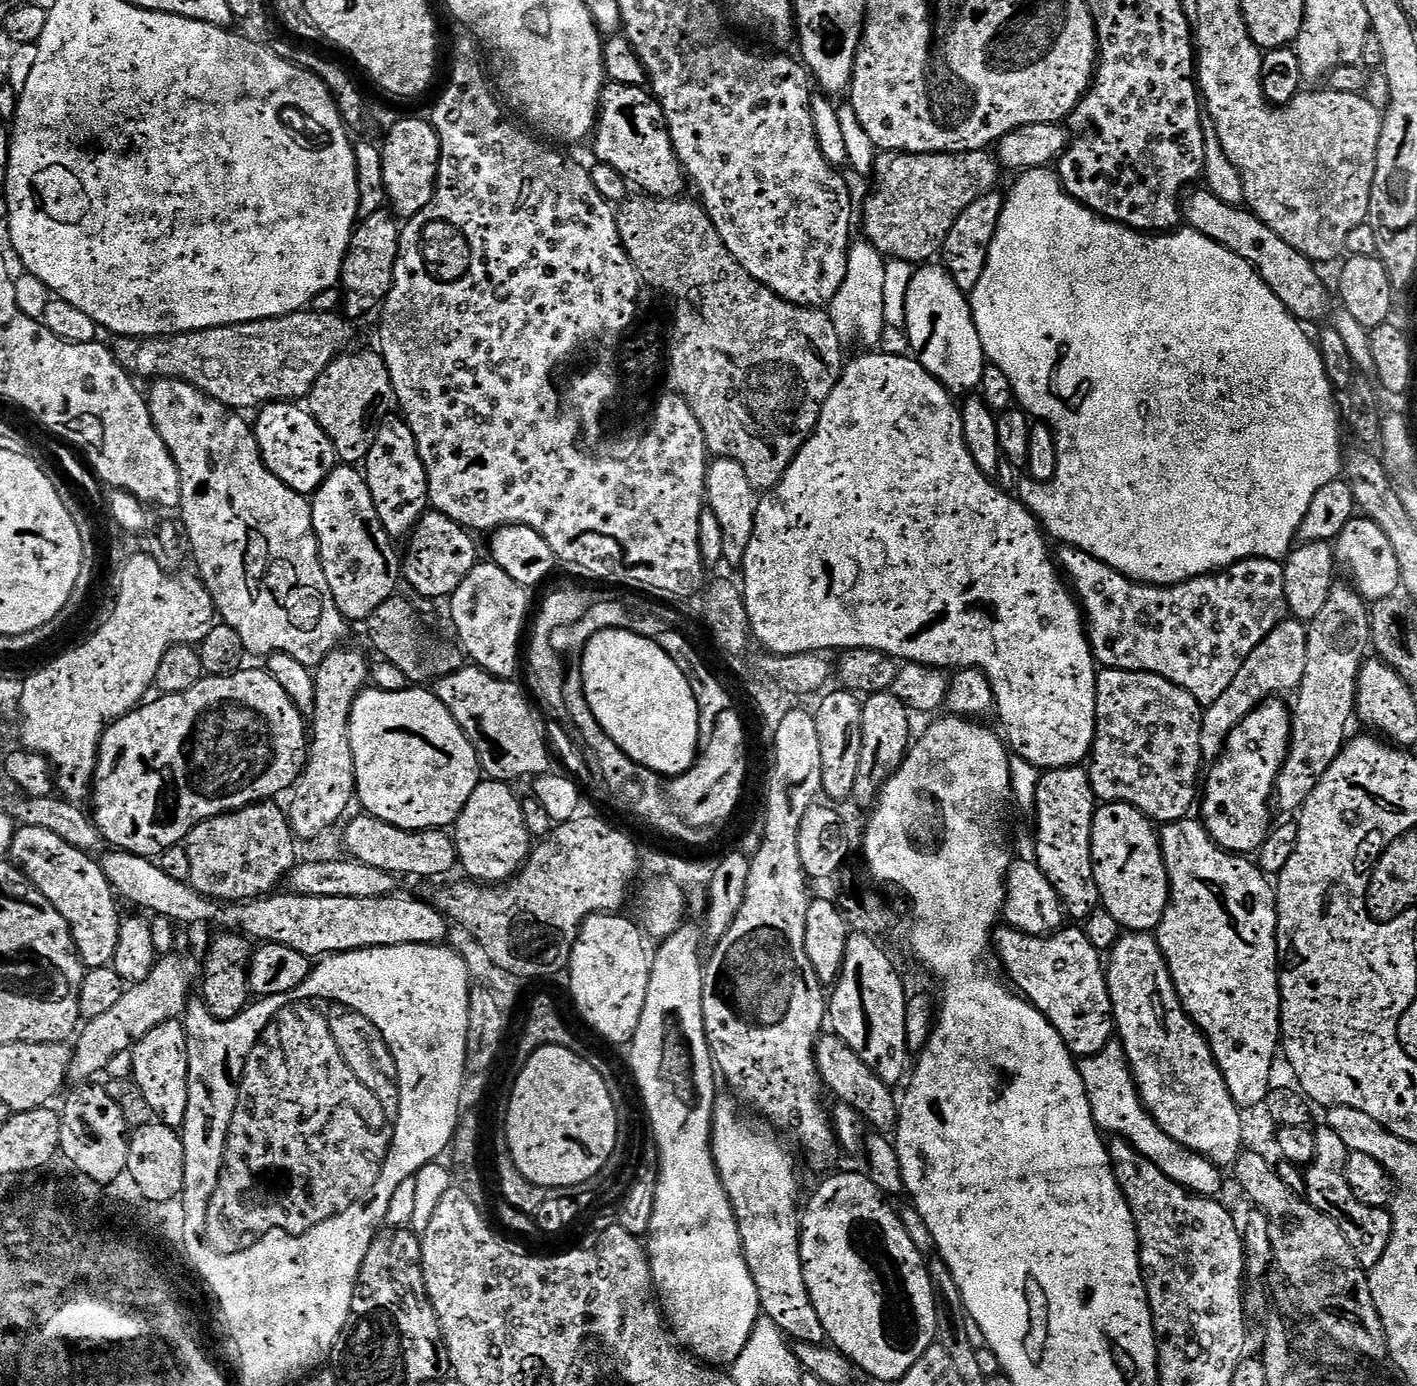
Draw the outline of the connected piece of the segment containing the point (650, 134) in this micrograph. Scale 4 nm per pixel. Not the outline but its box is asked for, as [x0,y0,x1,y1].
[592,81,686,199]

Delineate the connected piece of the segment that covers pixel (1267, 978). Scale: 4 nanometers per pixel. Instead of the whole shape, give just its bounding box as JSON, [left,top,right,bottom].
[1154,818,1281,1108]

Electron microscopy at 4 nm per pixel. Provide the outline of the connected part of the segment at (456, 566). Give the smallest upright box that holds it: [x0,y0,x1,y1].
[402,510,478,600]

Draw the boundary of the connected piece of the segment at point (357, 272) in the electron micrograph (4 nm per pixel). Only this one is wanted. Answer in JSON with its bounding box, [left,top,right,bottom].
[340,210,402,318]

